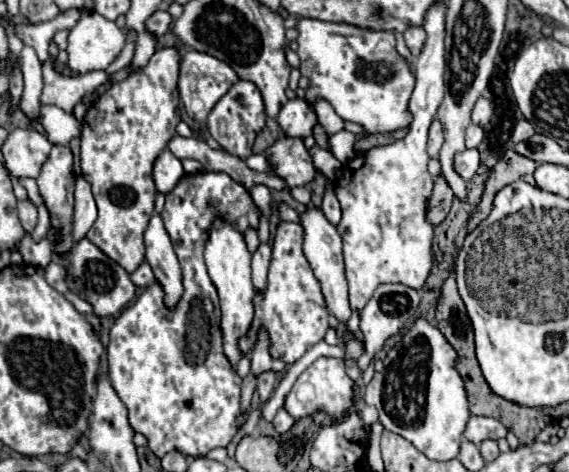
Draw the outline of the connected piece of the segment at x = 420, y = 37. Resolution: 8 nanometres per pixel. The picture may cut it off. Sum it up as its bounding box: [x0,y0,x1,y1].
[403,26,425,56]

